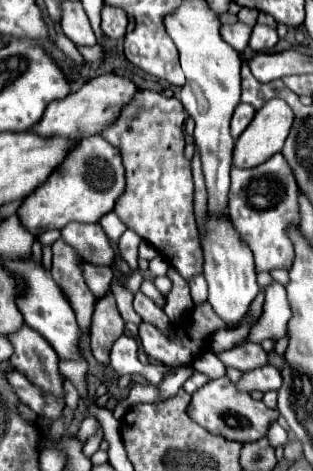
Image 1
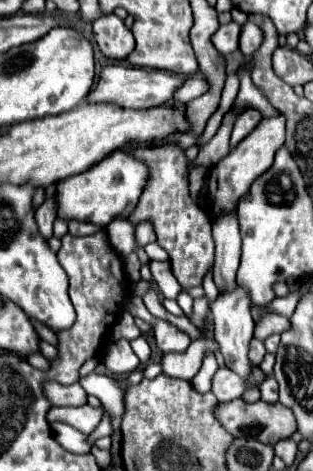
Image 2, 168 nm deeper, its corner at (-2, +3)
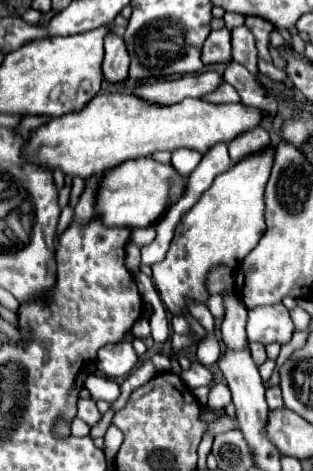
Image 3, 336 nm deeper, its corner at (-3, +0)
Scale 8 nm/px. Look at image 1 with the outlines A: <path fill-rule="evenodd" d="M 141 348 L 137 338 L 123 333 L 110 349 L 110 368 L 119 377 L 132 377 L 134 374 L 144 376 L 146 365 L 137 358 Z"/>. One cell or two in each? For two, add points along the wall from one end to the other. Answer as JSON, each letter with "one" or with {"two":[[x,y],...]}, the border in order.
{"A":"one"}

